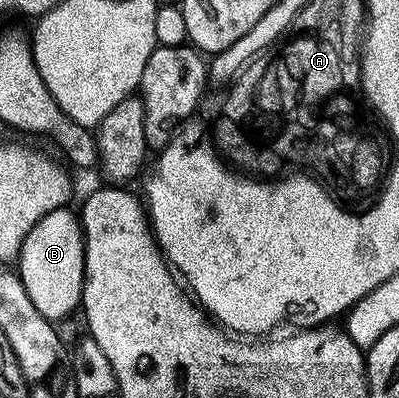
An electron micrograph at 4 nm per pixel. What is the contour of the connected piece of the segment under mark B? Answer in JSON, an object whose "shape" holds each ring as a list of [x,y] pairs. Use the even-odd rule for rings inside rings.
{"shape":[[[68,207],[46,213],[30,233],[20,250],[18,274],[26,293],[42,317],[59,321],[79,308],[84,294],[84,229],[79,214]]]}

